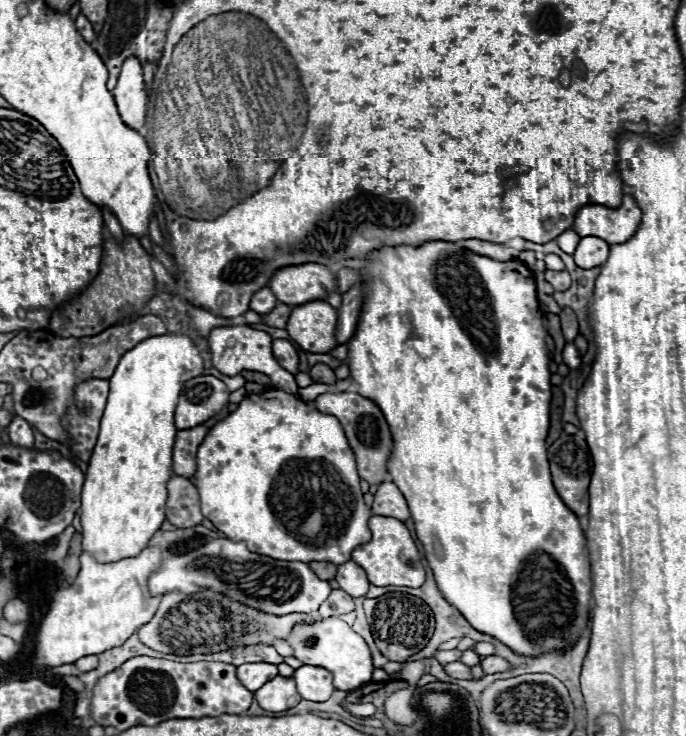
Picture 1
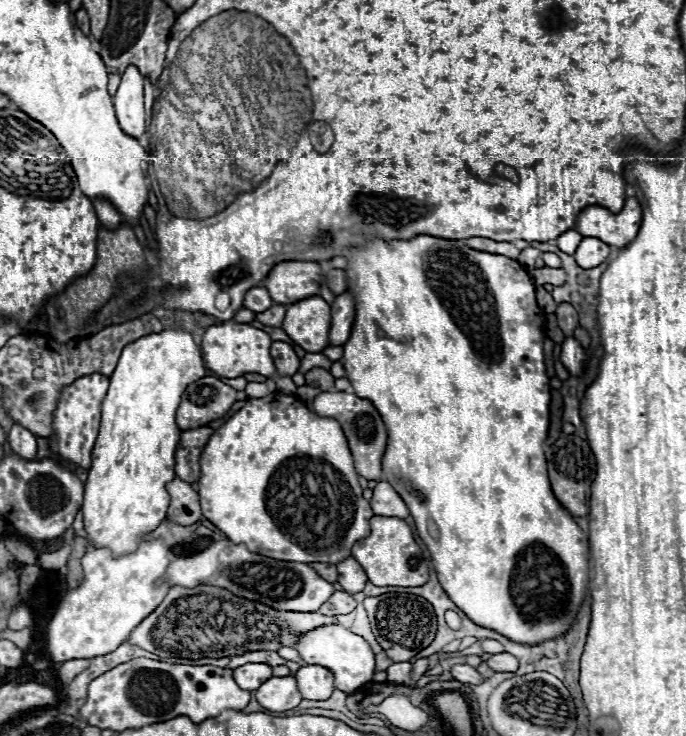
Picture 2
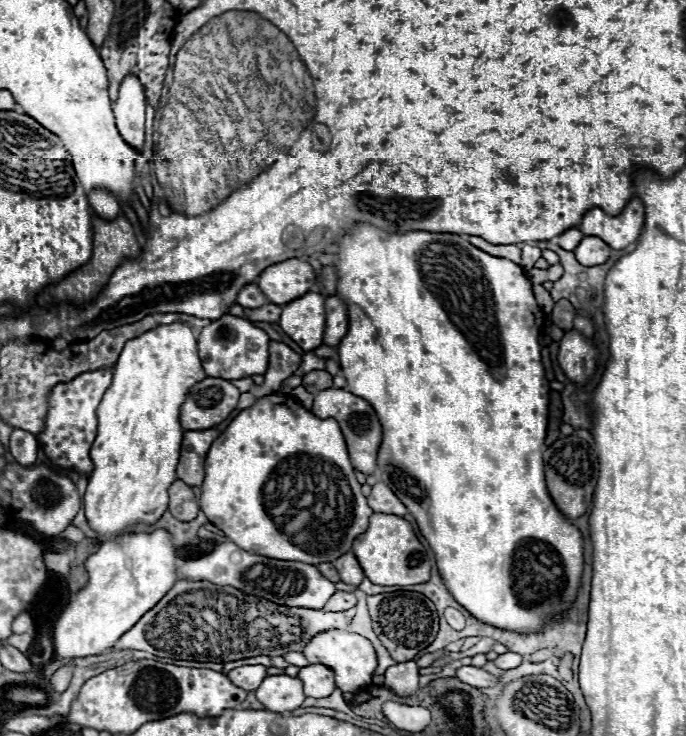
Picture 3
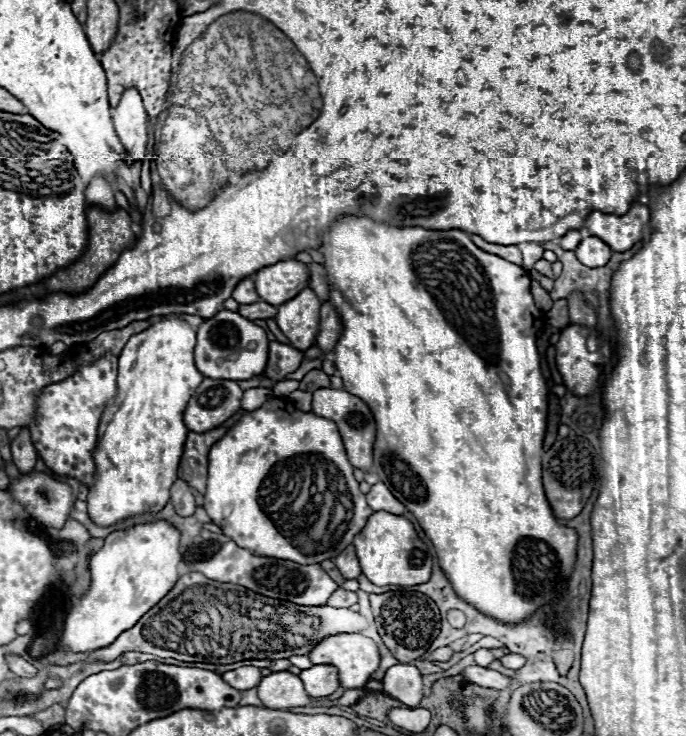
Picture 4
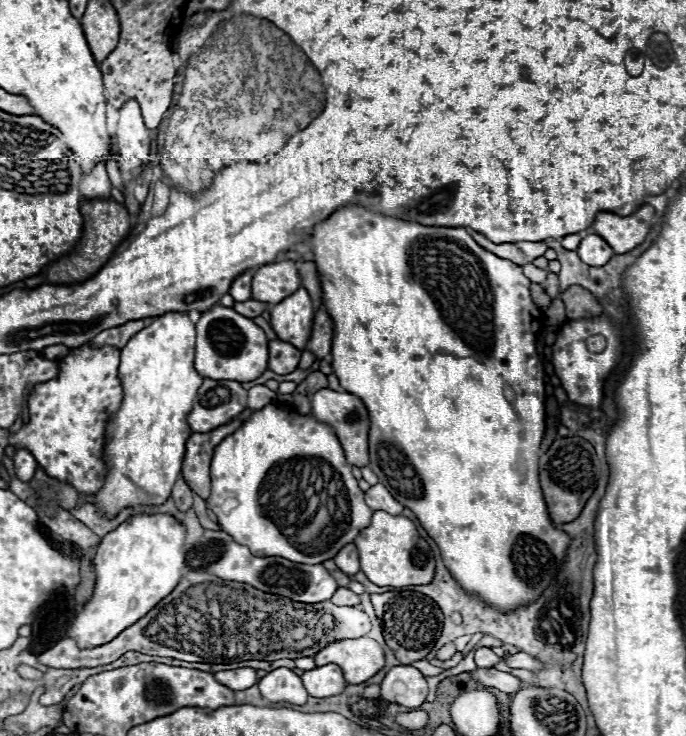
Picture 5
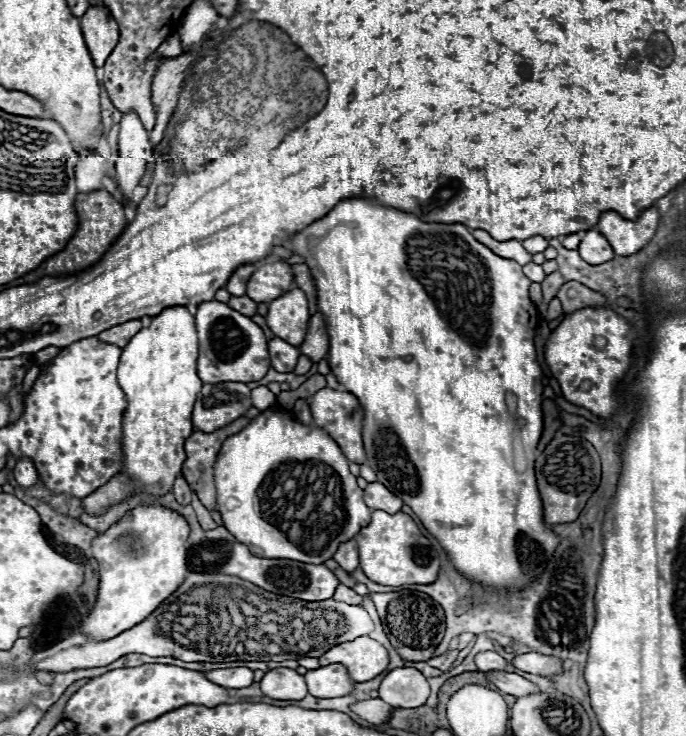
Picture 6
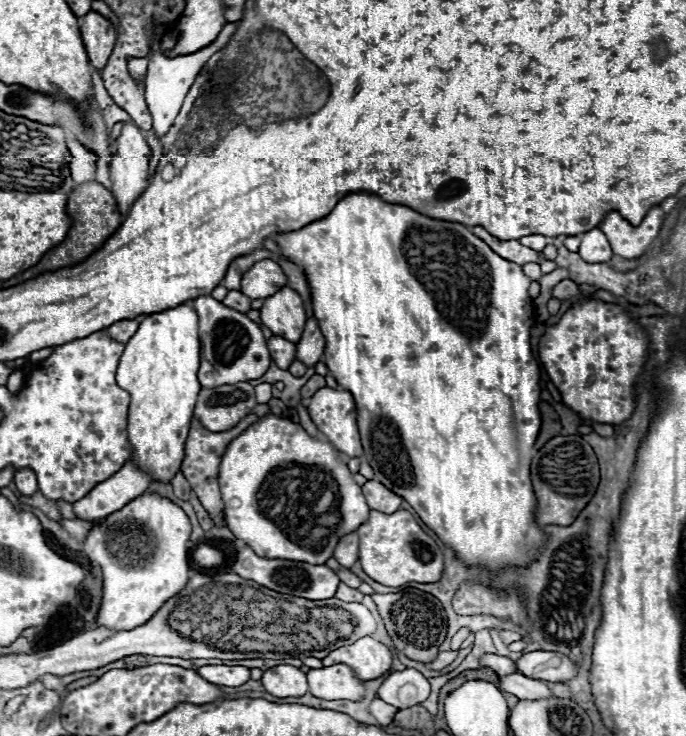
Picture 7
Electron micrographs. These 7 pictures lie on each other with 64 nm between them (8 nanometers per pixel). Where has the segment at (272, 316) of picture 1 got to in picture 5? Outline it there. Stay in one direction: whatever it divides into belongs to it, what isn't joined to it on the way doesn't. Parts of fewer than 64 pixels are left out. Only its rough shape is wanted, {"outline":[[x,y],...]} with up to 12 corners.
{"outline":[[234,302],[242,316],[256,318],[266,310],[264,302]]}

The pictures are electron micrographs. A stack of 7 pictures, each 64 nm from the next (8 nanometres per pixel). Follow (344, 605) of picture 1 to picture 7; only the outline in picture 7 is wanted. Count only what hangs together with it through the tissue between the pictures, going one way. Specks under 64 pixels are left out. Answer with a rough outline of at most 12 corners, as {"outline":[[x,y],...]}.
{"outline":[[344,582],[336,590],[336,598],[344,602],[362,602],[364,594]]}

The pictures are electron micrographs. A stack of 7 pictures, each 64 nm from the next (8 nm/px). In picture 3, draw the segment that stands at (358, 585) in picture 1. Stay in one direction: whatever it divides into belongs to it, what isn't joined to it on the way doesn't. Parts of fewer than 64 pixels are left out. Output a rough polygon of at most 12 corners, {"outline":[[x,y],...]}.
{"outline":[[352,550],[336,558],[342,582],[358,586],[364,578]]}

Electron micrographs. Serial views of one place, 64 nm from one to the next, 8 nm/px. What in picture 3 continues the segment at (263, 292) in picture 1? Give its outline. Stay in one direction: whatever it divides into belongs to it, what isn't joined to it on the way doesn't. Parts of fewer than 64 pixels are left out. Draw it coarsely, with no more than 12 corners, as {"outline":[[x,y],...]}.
{"outline":[[246,284],[238,292],[240,306],[262,306],[268,302],[258,284]]}

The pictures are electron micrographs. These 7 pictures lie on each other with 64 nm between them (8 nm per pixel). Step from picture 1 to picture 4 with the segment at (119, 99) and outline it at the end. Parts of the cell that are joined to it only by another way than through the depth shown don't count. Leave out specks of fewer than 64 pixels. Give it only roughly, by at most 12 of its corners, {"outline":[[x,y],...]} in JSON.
{"outline":[[126,90],[114,128],[130,166],[146,156],[146,112],[140,94]]}

